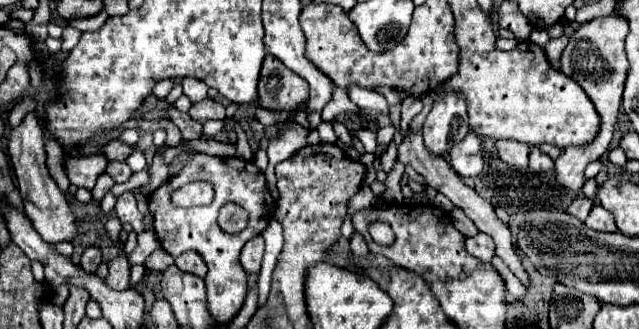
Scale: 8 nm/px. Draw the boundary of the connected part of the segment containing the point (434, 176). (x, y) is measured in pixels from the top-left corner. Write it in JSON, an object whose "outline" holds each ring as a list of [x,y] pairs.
{"outline":[[[408,131],[408,133],[404,135],[402,143],[398,145],[398,157],[396,157],[396,159],[402,161],[404,165],[410,165],[416,173],[420,173],[420,175],[426,179],[426,185],[428,185],[428,187],[436,189],[438,193],[444,193],[458,209],[462,209],[462,211],[466,213],[468,219],[474,221],[474,225],[478,227],[478,231],[490,235],[490,237],[494,239],[494,245],[496,245],[496,255],[508,265],[508,269],[520,279],[520,283],[522,283],[524,287],[530,287],[530,275],[526,273],[526,269],[524,269],[522,263],[520,263],[520,257],[516,255],[516,249],[514,249],[514,243],[512,243],[512,233],[510,233],[508,225],[502,223],[502,221],[496,217],[494,207],[490,205],[490,201],[482,199],[472,187],[468,187],[468,185],[454,173],[454,169],[450,169],[450,165],[446,165],[446,159],[444,159],[444,157],[434,155],[434,153],[430,153],[430,151],[426,149],[420,131]]]}

